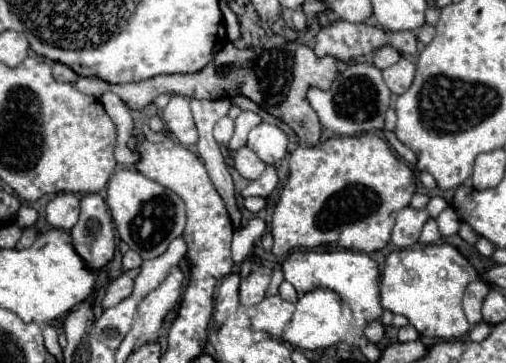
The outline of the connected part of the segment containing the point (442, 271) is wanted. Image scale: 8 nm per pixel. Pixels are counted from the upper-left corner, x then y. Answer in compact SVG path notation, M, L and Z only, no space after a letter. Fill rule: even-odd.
M429 244L421 246L417 250L405 248L405 250L395 250L387 256L385 268L383 268L383 278L381 278L381 306L393 314L401 314L409 320L411 326L419 332L419 336L431 338L431 340L459 340L465 338L471 330L463 308L461 308L461 298L473 280L479 280L479 272L469 264L469 260L451 244Z

